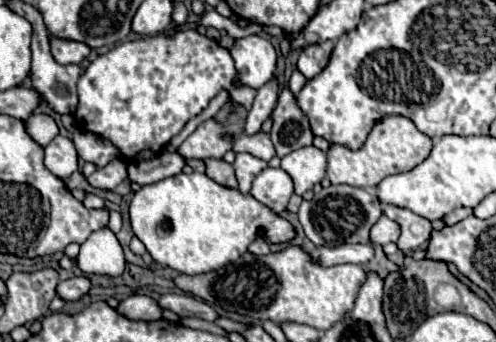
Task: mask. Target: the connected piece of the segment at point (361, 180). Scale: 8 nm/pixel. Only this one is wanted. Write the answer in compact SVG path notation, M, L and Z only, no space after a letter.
M386 117L374 125L366 145L358 151L350 151L342 145L332 145L328 151L328 179L332 185L352 185L374 189L384 177L398 175L420 165L432 151L432 139L416 129L416 125L406 117Z

